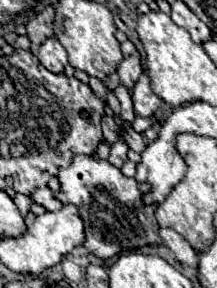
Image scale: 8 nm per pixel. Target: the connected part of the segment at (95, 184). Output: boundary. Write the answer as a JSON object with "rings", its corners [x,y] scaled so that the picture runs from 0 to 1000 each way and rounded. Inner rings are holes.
{"rings":[[[350,538],[323,580],[276,587],[267,622],[276,663],[258,684],[286,705],[332,705],[359,719],[396,802],[387,858],[433,892],[507,899],[562,872],[618,872],[664,851],[747,851],[710,753],[719,712],[673,712],[654,698],[654,677],[700,656],[691,635],[636,635],[608,615],[571,615],[553,587],[424,538]]]}

